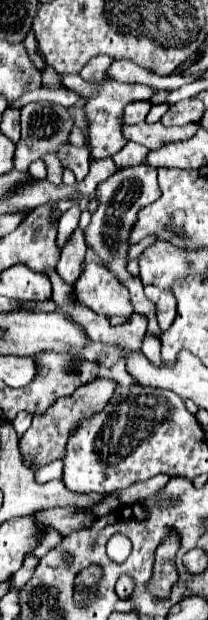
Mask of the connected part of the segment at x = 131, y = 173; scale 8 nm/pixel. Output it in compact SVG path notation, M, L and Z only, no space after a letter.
M141 163L135 167L125 167L125 169L117 169L109 179L101 181L97 187L97 201L99 207L95 211L95 215L91 217L91 223L85 231L85 239L87 245L101 257L101 261L119 277L119 281L129 289L131 293L131 303L135 307L135 313L147 317L147 335L153 337L161 337L159 331L159 323L155 319L155 303L151 303L144 293L144 285L139 277L131 277L127 271L127 235L129 231L121 231L121 229L131 229L139 209L143 209L145 205L151 205L155 199L159 199L161 189L157 183L157 169L151 167L149 163Z

